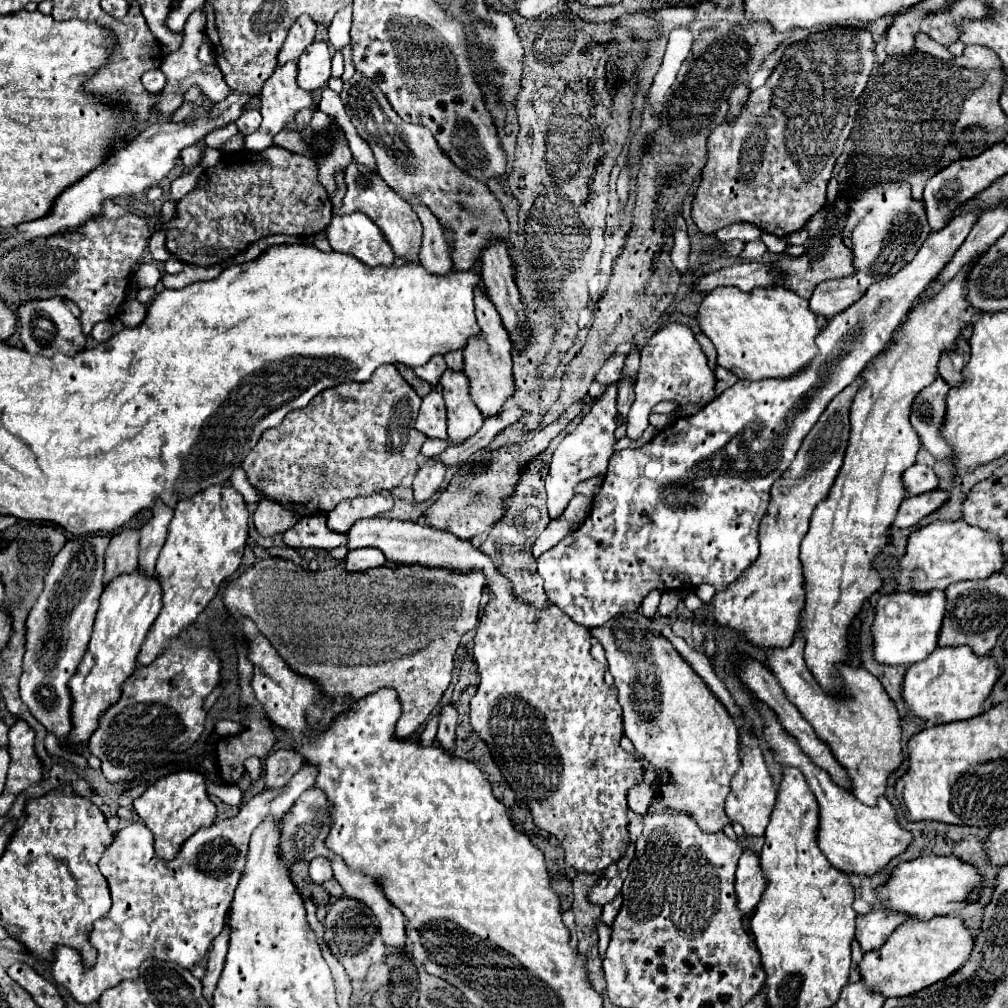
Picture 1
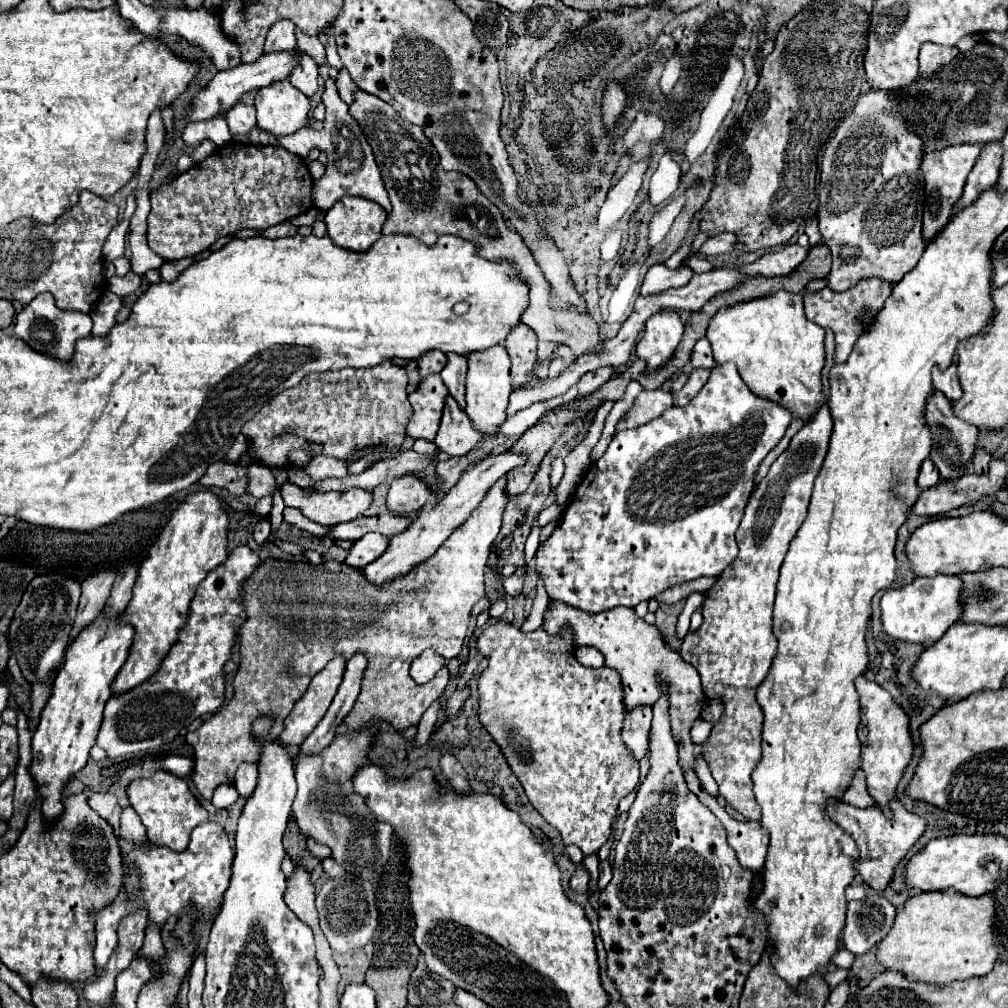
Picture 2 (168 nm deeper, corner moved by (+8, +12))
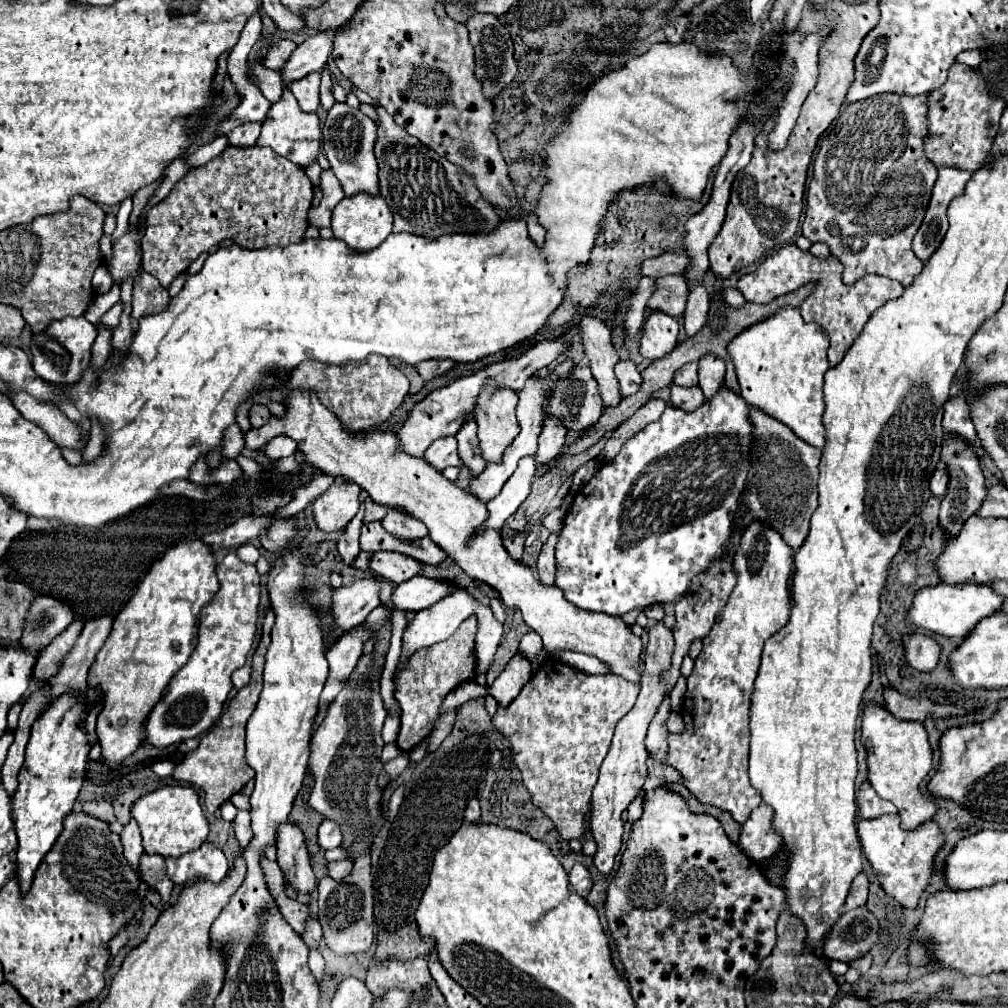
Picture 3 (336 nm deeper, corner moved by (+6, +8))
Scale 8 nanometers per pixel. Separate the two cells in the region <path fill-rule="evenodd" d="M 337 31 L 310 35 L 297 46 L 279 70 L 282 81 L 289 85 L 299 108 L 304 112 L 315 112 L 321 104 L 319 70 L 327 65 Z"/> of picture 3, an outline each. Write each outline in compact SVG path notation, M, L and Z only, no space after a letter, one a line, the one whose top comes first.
M327 31L310 35L303 44L297 46L279 70L279 75L286 85L301 80L312 72L317 72L327 65L337 31Z
M312 72L301 80L291 82L289 87L298 102L299 108L304 112L315 112L321 104L319 87L321 83L320 72Z

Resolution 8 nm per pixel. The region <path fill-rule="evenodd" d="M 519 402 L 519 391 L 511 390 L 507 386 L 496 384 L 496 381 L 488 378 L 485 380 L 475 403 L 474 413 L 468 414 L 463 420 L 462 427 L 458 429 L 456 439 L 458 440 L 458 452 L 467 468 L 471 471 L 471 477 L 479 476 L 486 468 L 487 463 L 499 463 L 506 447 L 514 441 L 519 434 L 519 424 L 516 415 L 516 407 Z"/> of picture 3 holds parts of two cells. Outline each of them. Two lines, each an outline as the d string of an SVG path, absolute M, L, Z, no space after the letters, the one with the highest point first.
M491 378L485 380L477 396L473 415L477 420L480 450L486 463L499 463L502 454L506 451L506 447L519 434L519 424L516 415L518 402L519 391L511 390L507 386L498 385Z
M473 414L467 415L455 436L458 440L458 452L462 463L471 471L471 477L479 476L486 468L487 463L481 454L478 424Z

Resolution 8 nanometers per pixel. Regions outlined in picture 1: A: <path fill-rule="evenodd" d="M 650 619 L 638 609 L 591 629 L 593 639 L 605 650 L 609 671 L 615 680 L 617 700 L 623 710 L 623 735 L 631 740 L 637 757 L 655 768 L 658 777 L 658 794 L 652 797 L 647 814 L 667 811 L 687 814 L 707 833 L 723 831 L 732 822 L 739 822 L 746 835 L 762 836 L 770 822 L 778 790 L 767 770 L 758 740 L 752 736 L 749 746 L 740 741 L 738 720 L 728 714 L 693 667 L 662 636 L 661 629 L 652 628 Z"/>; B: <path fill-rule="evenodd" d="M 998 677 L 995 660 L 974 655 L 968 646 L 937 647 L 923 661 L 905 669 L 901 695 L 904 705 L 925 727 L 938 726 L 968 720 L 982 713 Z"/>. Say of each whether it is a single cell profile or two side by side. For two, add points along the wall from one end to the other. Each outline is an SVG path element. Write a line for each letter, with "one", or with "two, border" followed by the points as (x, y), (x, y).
A: two, border (740, 741), (740, 765), (731, 777), (730, 789), (724, 803), (726, 814), (733, 821)
B: one

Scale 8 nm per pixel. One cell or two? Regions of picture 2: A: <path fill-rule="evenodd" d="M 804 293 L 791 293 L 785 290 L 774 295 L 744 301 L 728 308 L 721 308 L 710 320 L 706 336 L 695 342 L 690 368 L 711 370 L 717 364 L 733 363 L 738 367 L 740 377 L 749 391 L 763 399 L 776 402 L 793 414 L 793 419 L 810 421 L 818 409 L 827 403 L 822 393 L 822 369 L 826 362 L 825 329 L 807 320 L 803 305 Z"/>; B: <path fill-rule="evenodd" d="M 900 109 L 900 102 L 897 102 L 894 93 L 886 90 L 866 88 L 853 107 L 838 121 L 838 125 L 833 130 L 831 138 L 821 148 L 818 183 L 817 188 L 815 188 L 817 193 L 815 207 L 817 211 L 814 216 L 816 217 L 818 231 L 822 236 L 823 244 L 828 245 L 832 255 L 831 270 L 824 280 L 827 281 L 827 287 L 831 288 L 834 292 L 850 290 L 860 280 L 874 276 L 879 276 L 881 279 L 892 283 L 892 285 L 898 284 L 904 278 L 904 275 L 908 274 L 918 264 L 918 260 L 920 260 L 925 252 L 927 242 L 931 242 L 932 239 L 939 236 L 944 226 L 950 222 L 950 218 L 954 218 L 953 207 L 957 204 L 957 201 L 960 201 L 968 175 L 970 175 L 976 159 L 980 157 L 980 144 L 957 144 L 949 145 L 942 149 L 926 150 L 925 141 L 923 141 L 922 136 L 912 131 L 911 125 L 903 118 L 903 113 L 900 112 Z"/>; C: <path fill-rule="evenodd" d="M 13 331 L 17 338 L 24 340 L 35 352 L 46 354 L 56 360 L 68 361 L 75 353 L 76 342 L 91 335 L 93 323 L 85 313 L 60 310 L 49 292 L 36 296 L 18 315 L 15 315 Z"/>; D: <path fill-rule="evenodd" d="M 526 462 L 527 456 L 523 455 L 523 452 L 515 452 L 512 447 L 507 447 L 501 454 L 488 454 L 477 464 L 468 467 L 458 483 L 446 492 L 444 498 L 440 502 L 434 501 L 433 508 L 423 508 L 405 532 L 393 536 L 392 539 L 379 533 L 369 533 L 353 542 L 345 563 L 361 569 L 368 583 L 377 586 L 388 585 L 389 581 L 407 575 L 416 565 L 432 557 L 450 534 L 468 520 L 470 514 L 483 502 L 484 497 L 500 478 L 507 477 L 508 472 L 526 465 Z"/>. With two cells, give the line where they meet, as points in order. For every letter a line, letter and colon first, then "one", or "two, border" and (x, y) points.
A: two, border (704, 337), (707, 339), (713, 357), (717, 362)
B: two, border (926, 150), (920, 164), (924, 179), (921, 235), (926, 242)
C: one
D: two, border (389, 539), (386, 549), (377, 558), (360, 568)

